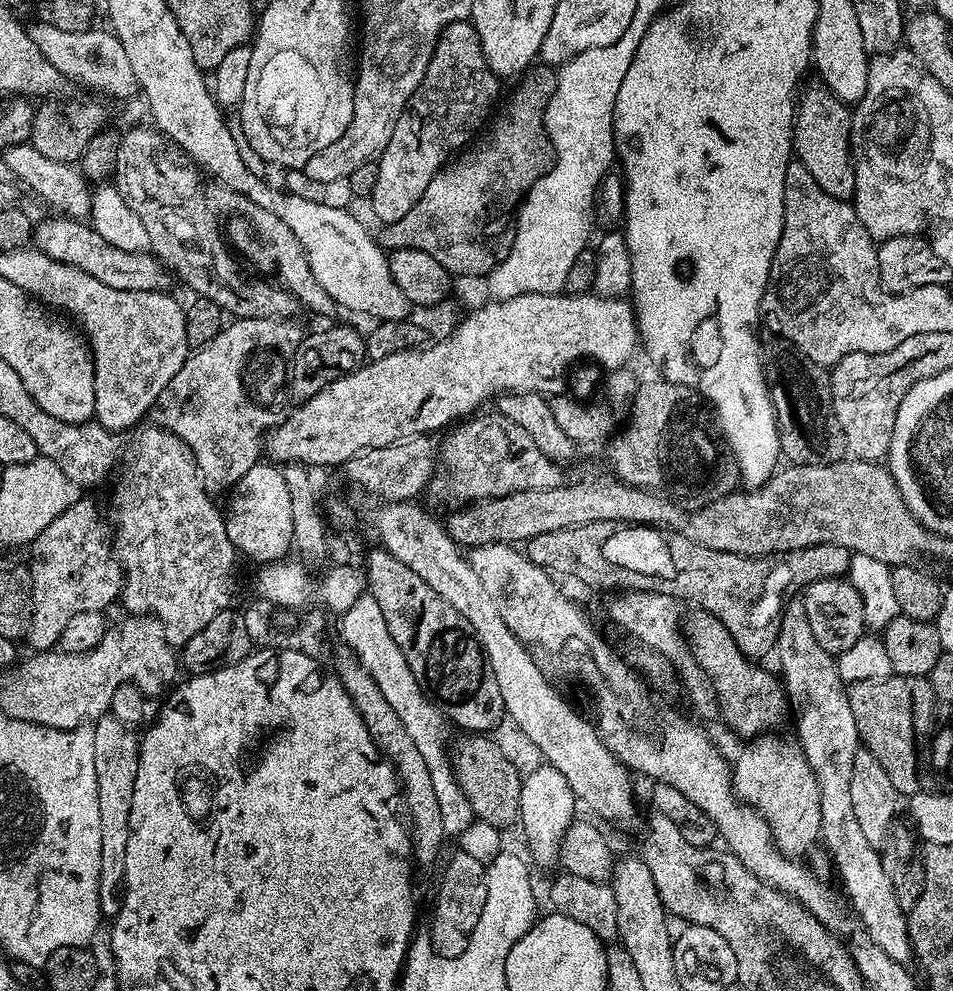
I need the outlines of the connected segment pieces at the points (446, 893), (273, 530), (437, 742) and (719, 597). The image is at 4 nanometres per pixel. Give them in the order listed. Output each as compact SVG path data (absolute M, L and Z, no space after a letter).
M461 850L454 851L444 868L440 889L436 892L436 909L432 912L430 939L433 952L446 958L458 958L470 942L478 918L482 918L482 906L486 906L486 864Z
M258 462L238 478L227 497L228 509L223 509L226 534L241 557L257 560L257 565L283 560L293 551L293 507L290 504L289 487L283 471L275 463Z
M371 594L359 596L350 606L348 611L339 617L340 636L349 653L360 661L382 690L382 695L390 704L390 707L402 726L410 736L412 742L422 754L423 761L429 767L430 779L434 784L435 797L438 798L439 809L442 814L442 826L445 835L450 838L459 837L473 823L474 817L470 802L466 802L466 794L456 781L456 775L452 773L450 763L450 744L448 748L449 721L443 712L432 703L427 692L421 688L420 683L414 678L414 670L410 670L410 662L406 662L406 654L390 638L390 630L386 626L386 618L382 618L382 606L374 602Z
M681 539L680 568L676 588L681 601L689 600L701 612L708 612L730 632L730 638L753 662L777 647L780 617L784 613L784 592L803 590L819 580L835 580L848 570L850 553L837 544L815 544L802 550L776 552L772 556L739 556L722 550L710 550Z

